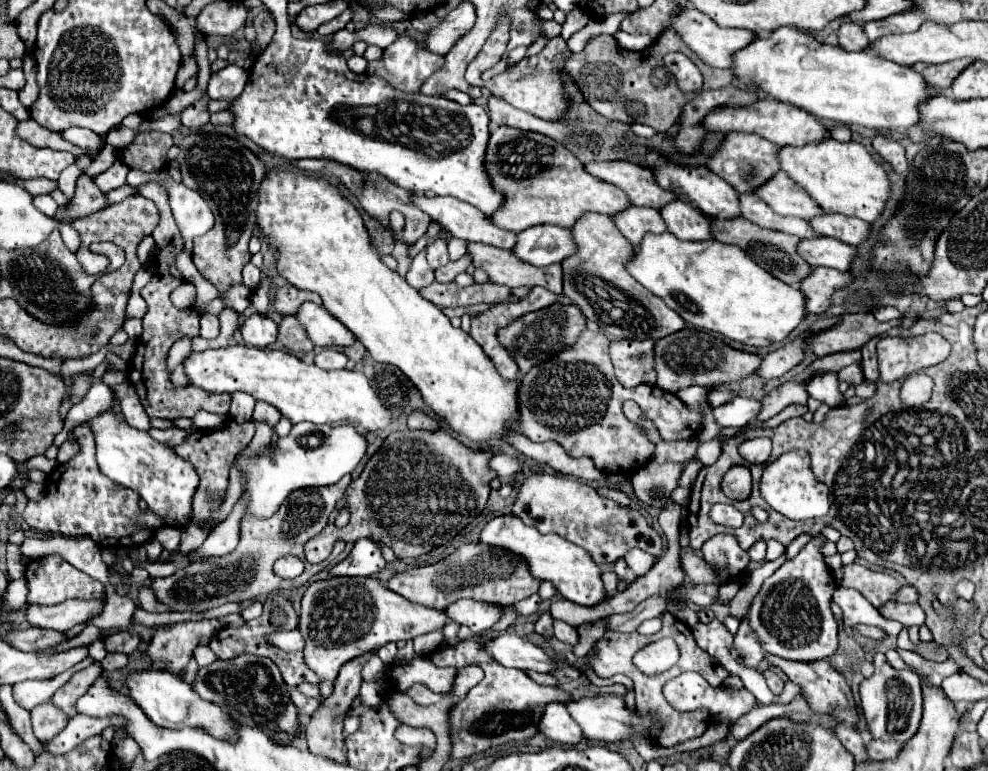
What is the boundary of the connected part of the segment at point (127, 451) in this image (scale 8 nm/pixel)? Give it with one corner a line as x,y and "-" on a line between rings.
113,408
87,420
97,442
97,464
113,482
127,486
147,502
149,510
165,518
167,526
183,526
191,514
191,498
197,488
197,472
165,444
155,442
149,432
139,432
119,418

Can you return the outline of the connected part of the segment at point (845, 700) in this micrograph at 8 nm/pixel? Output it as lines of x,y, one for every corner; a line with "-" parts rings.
765,654
765,662
769,666
777,666
781,668
787,678
797,684
801,688
801,698
809,704
811,710
815,712
833,712
835,716
839,716
839,720
843,722
851,722
857,724
857,708
855,708
855,700
851,694
851,688
847,684
847,680
829,666
827,660
815,660
815,662
795,662
795,660
785,660
773,654

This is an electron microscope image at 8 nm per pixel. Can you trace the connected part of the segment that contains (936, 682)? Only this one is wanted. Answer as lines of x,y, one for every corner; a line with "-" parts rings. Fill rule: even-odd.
897,648
897,654
903,658
905,664
909,664
913,670
917,670
919,676
925,678
931,686
941,686
943,678
947,678
949,674
959,672
959,666
953,660
929,662
923,656
917,656
917,654
913,654
909,650
901,650
901,648

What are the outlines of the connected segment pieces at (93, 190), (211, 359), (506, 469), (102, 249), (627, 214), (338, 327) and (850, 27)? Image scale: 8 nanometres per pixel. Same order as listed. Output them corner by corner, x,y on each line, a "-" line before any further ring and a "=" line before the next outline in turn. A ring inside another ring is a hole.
81,174
77,180
77,190
75,190
75,198
73,198
73,212
69,212
69,214
83,216
83,214
95,212
101,206
107,206
103,192
97,190
97,186
93,186
91,178
=
225,346
219,350
191,352
183,360
185,374
189,384
211,392
211,394
235,394
247,392
255,400
275,406
291,424
303,420
313,424
355,424
361,434
383,430
391,414
381,406
375,390
369,386
365,374
355,370
323,370
317,364
305,364
301,358
281,352
281,350
263,350
249,346
=
497,454
497,456
491,458
491,470
495,470
499,478
505,478
505,476
511,476
511,474
519,472
521,464
507,454
=
95,242
89,246
89,250
97,252
97,254
107,254
107,258
111,260
111,264
109,264
111,270
117,270
125,262
125,252
113,242
=
629,206
621,212
617,212
613,216
613,222
633,246
637,246
647,232
653,232
653,234
665,232
665,222
663,222
661,214
653,208
=
303,302
295,318
307,330
307,336
315,346
351,346
355,342
351,330
341,324
333,314
329,314
325,306
=
845,22
839,28
839,46
843,46
845,50
865,50
867,44
869,44
869,38
865,36
865,30
861,24

